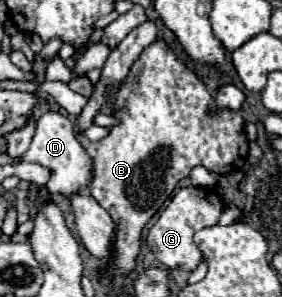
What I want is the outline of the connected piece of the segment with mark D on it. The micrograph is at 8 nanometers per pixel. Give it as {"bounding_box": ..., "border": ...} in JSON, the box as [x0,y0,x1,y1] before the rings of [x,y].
{"bounding_box":[22,112,92,196],"border":[[[44,112],[36,120],[36,134],[32,138],[32,144],[28,152],[22,156],[26,162],[40,164],[50,170],[50,178],[46,182],[46,188],[52,196],[74,196],[78,192],[84,192],[92,182],[92,160],[82,148],[78,136],[72,130],[72,122],[64,118],[58,112]]]}

